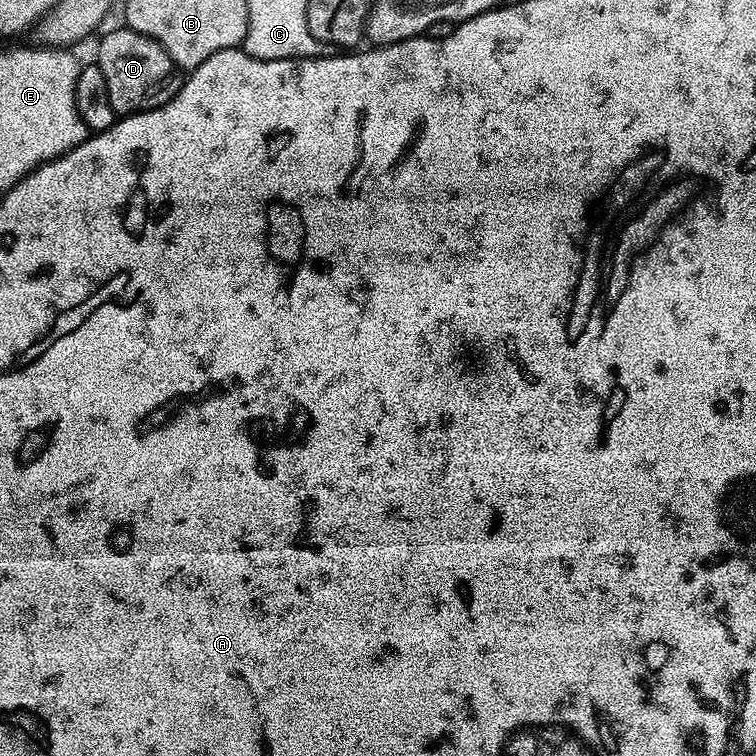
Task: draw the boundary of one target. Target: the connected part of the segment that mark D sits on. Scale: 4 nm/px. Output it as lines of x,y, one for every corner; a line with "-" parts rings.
119,27
101,38
94,56
94,63
102,70
102,78
106,78
110,106
114,106
117,117
133,116
135,112
166,106
166,102
178,94
182,83
181,69
176,67
170,54
166,54
157,40
138,34
130,27

